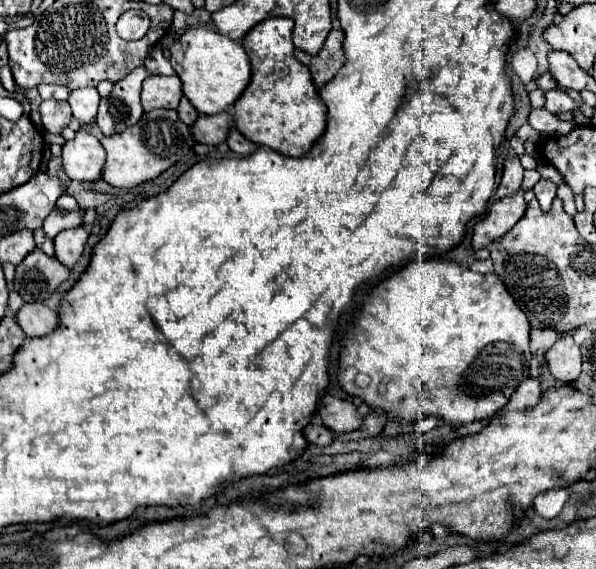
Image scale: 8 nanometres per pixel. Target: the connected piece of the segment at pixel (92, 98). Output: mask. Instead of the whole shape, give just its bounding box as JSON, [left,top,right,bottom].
[68,87,100,123]

